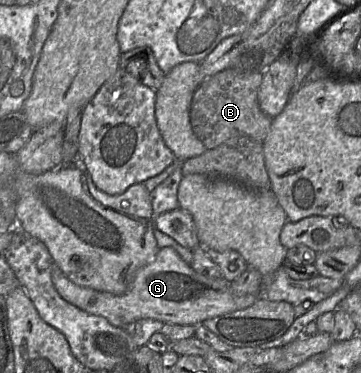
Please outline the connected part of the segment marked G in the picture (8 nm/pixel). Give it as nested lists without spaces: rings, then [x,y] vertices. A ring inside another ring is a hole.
[[[171,247],[160,248],[155,258],[134,274],[128,289],[121,295],[77,285],[55,263],[52,281],[63,299],[89,314],[106,318],[120,328],[141,319],[154,319],[164,324],[200,325],[207,319],[248,308],[262,297],[262,294],[236,296],[229,287],[230,282],[198,274]]]

